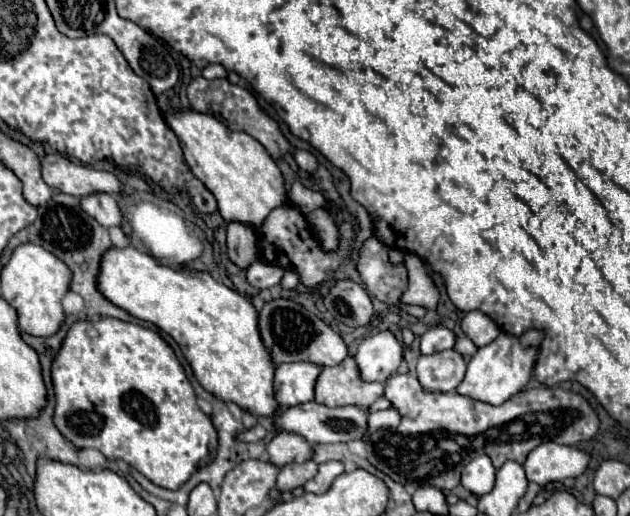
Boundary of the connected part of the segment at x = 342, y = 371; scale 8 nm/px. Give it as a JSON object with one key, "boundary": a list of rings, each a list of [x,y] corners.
{"boundary":[[[349,355],[339,365],[321,371],[315,385],[315,401],[327,407],[361,405],[369,407],[385,391],[383,383],[363,381],[355,359]]]}

